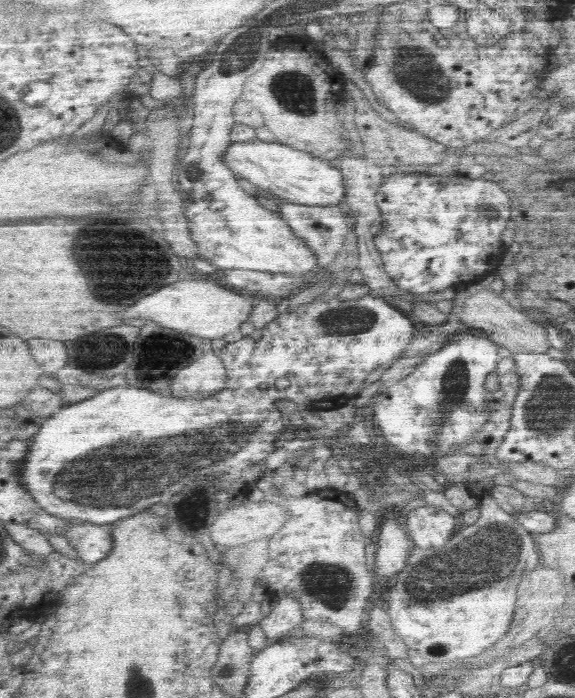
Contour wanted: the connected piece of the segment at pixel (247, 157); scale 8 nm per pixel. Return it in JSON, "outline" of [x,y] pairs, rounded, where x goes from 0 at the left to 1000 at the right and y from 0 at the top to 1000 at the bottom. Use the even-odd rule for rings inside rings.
{"outline":[[[445,199],[438,203],[403,205],[386,218],[381,229],[414,258],[433,262],[433,269],[480,278],[483,284],[506,291],[536,295],[584,294],[598,281],[597,251],[584,234],[518,218],[483,202],[454,203]]]}

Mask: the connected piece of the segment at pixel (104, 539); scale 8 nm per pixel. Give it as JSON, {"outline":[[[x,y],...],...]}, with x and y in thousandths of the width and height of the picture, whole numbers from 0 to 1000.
{"outline":[[[122,748],[110,766],[134,797],[151,808],[177,802],[195,785],[197,777],[186,752]]]}

